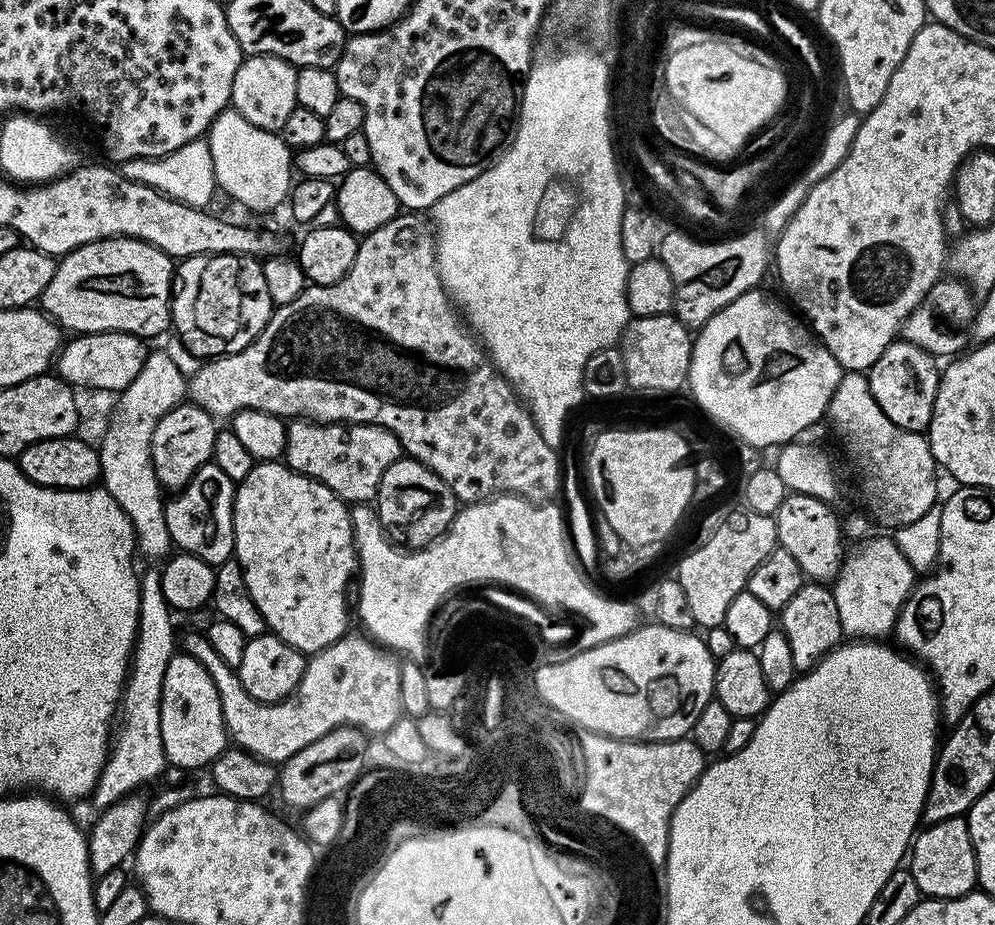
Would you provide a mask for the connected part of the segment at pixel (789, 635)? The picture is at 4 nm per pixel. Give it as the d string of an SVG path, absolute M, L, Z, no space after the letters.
M824 582L804 583L798 594L794 594L794 598L790 598L790 602L779 609L778 628L784 632L786 642L789 643L795 671L803 674L815 668L816 663L837 647L844 636L831 587Z

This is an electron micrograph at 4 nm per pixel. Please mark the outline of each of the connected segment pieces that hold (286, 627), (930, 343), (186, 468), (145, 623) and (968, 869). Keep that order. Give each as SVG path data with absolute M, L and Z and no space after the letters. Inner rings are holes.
M256 462L253 463L250 474L236 484L236 497L232 507L234 518L234 542L236 551L234 559L242 566L242 574L246 578L246 586L250 590L250 598L254 598L254 606L262 614L265 625L271 635L280 637L290 646L305 654L315 654L323 648L329 648L335 640L340 639L349 631L348 628L348 583L353 583L358 572L358 557L356 555L356 539L352 533L352 513L349 505L340 499L334 490L330 490L322 482L311 480L303 472L294 472L284 462Z
M959 278L951 279L937 280L934 287L926 294L926 298L904 320L902 329L903 340L918 346L918 350L926 350L937 358L959 357L969 347L972 327L976 321L978 300L973 289Z
M191 402L177 405L158 421L152 438L152 458L161 489L179 490L192 481L196 471L212 459L217 431L217 421L210 413Z
M155 575L144 576L140 582L140 613L136 626L136 644L132 647L132 659L128 679L118 705L118 727L110 740L108 760L92 791L90 803L96 810L103 810L118 802L123 796L133 795L143 784L148 784L163 768L166 768L160 725L160 699L162 682L166 678L166 666L178 652L178 632L172 629L173 609L169 608Z
M955 816L927 825L910 845L910 871L914 874L914 882L918 882L921 897L924 898L949 900L973 891L978 884L976 855L967 819Z

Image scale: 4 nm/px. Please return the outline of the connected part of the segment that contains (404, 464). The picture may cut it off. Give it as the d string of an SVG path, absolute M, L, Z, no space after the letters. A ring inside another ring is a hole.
M411 458L398 459L388 467L386 474L382 474L382 482L378 486L376 494L378 499L375 501L374 508L381 528L394 544L408 550L428 547L433 540L439 539L448 531L448 526L452 524L458 511L458 501L452 492L452 485L448 481L438 478L438 474L431 472L425 464L420 464Z

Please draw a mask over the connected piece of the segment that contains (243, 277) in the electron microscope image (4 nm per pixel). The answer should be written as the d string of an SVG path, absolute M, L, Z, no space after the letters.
M216 254L200 272L200 289L196 292L196 301L192 304L192 321L184 324L180 332L184 335L184 344L200 358L226 356L230 352L240 352L268 324L272 323L274 305L270 290L266 286L261 261L254 256L236 254Z

